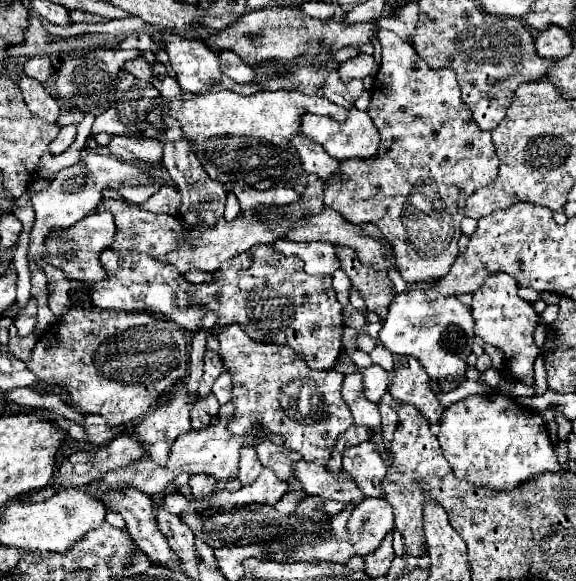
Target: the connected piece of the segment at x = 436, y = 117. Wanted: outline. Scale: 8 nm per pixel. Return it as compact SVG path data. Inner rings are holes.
M379 30L377 38L381 42L381 66L379 72L375 74L375 92L371 98L371 104L367 108L367 114L373 118L379 134L381 134L381 148L379 148L379 156L377 160L343 160L341 162L341 170L347 176L337 176L337 180L329 180L329 188L325 190L323 202L325 206L333 208L335 212L339 212L341 216L345 216L349 222L353 224L373 224L381 230L381 234L393 244L395 252L397 252L397 264L401 264L401 276L403 280L407 280L409 284L421 282L421 280L439 280L441 276L445 276L451 266L453 260L457 258L459 250L457 250L457 240L461 236L461 220L463 220L463 208L465 208L465 200L481 186L491 184L491 180L497 178L497 154L491 142L491 132L485 132L477 126L477 122L471 116L471 110L467 108L467 104L461 100L461 88L457 86L457 78L453 76L451 68L443 68L443 70L431 70L419 56L417 52L413 52L413 46L405 40L401 40L397 34L389 32L389 30Z

